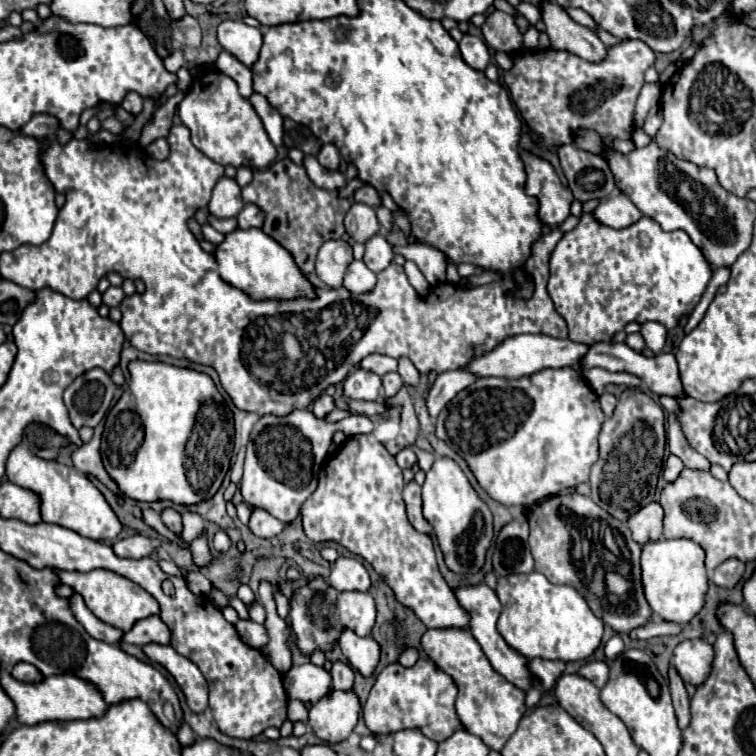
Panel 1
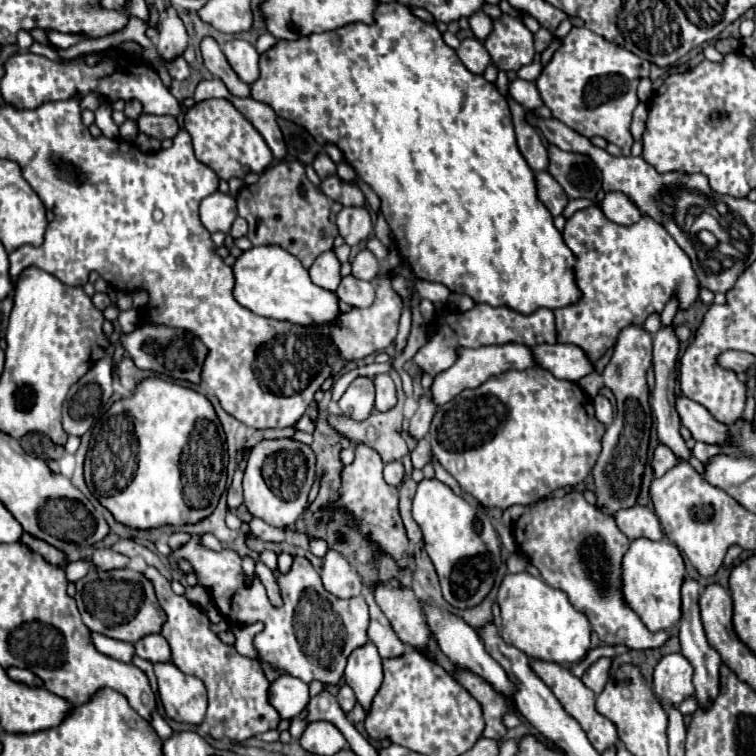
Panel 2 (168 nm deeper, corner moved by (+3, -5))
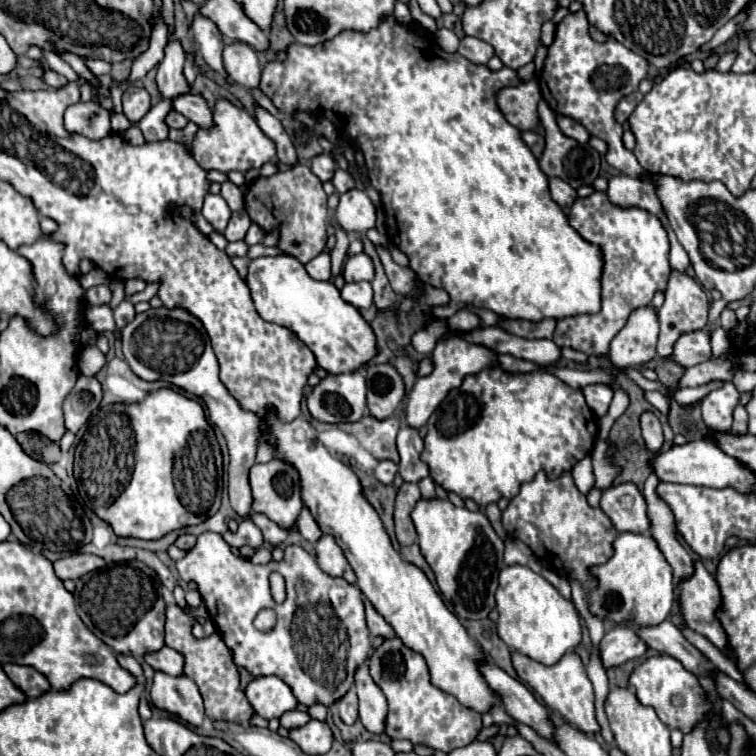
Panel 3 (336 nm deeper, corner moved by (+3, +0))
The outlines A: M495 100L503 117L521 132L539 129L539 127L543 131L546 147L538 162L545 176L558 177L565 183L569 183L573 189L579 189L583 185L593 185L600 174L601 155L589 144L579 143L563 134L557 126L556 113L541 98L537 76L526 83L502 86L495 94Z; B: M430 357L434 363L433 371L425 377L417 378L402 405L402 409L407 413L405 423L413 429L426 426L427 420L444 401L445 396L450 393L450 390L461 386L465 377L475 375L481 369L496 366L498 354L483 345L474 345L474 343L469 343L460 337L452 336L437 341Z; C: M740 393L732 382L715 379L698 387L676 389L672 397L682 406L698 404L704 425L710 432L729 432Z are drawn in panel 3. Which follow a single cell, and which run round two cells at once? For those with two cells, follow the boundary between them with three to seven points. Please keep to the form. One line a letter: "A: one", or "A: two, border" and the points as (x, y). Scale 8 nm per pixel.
A: two, border (540, 97), (537, 104), (540, 126)
B: one
C: two, border (724, 382), (722, 386), (711, 390), (698, 404)

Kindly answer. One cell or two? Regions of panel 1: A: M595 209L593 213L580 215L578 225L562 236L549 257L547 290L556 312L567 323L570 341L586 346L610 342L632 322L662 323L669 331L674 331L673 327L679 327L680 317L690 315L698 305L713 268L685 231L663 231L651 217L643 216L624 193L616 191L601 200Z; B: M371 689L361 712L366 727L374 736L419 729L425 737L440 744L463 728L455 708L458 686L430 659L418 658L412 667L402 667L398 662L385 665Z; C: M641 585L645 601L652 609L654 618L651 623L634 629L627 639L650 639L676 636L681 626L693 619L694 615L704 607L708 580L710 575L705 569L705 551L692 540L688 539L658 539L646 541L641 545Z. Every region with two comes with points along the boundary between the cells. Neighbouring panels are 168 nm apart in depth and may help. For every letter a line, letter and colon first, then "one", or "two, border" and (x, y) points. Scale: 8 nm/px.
A: two, border (593, 213), (600, 222), (614, 228), (628, 226), (637, 221), (642, 215)
B: one
C: two, border (654, 617), (678, 622), (681, 625)

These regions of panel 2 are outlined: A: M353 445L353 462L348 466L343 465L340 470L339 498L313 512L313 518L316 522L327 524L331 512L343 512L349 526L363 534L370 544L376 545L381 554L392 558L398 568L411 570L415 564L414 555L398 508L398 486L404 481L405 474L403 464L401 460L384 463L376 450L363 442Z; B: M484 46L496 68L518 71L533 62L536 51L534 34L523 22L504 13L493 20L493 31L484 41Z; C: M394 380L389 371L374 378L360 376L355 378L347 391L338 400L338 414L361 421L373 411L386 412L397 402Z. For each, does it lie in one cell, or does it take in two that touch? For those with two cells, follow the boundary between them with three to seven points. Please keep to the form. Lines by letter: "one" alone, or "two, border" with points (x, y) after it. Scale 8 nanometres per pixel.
A: two, border (384, 463), (384, 478), (390, 484), (397, 486)
B: one
C: two, border (372, 379), (374, 389), (373, 407), (375, 409)

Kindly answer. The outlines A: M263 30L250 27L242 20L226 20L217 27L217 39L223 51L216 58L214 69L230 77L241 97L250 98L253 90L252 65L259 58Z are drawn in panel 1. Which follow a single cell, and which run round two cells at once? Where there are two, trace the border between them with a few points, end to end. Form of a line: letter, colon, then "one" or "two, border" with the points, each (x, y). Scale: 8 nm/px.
A: two, border (223, 50), (227, 50), (250, 68)

